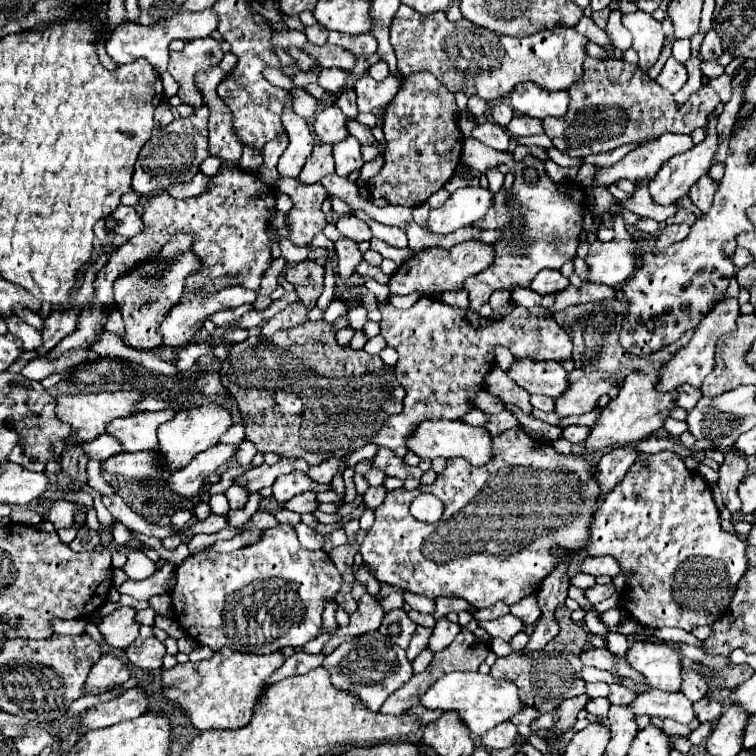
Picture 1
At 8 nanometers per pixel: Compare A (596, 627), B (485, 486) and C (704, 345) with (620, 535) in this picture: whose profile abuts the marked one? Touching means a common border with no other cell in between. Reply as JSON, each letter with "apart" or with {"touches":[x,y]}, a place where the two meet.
{"A":"apart","B":{"touches":[591,523]},"C":"apart"}

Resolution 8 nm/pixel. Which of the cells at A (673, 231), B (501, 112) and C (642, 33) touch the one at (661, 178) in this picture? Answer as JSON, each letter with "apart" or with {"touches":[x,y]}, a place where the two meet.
{"A":"apart","B":"apart","C":"apart"}

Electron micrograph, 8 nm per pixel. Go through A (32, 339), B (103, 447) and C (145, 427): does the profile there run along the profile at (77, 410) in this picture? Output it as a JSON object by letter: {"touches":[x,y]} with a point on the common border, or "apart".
{"A":"apart","B":{"touches":[95,437]},"C":{"touches":[119,417]}}

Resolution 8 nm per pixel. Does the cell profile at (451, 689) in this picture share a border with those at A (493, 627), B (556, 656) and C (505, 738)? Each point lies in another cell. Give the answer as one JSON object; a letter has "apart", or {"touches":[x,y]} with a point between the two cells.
{"A":"apart","B":{"touches":[513,682]},"C":{"touches":[495,726]}}

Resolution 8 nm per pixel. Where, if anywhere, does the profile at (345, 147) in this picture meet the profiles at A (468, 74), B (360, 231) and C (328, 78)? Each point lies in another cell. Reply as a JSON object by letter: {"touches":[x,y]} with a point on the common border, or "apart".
{"A":"apart","B":"apart","C":"apart"}

